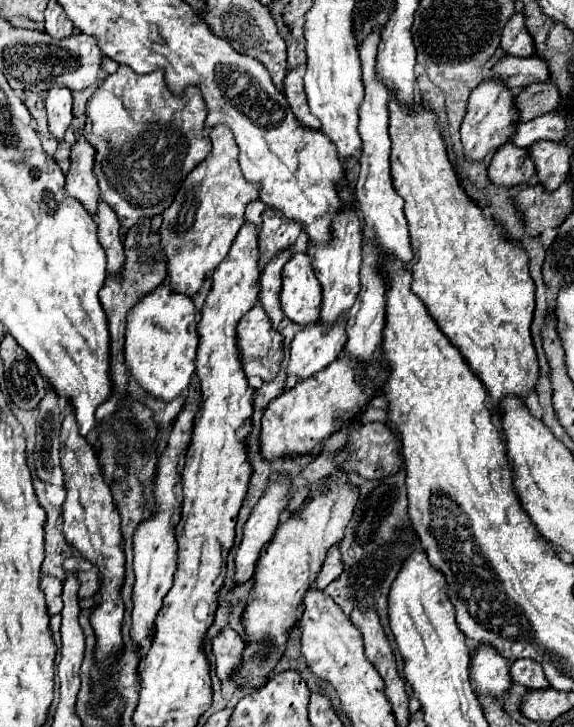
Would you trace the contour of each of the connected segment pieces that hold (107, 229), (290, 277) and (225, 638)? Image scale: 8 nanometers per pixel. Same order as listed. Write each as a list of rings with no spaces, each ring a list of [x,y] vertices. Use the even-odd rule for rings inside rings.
[[[100,200],[98,206],[98,240],[106,250],[108,274],[120,274],[124,270],[124,248],[120,240],[120,222],[114,210]]]
[[[304,252],[292,254],[282,272],[282,310],[288,320],[296,324],[316,322],[320,316],[320,282],[316,280],[310,256]]]
[[[226,626],[212,640],[212,652],[216,656],[216,676],[220,680],[232,680],[232,672],[242,664],[244,638],[230,626]]]

